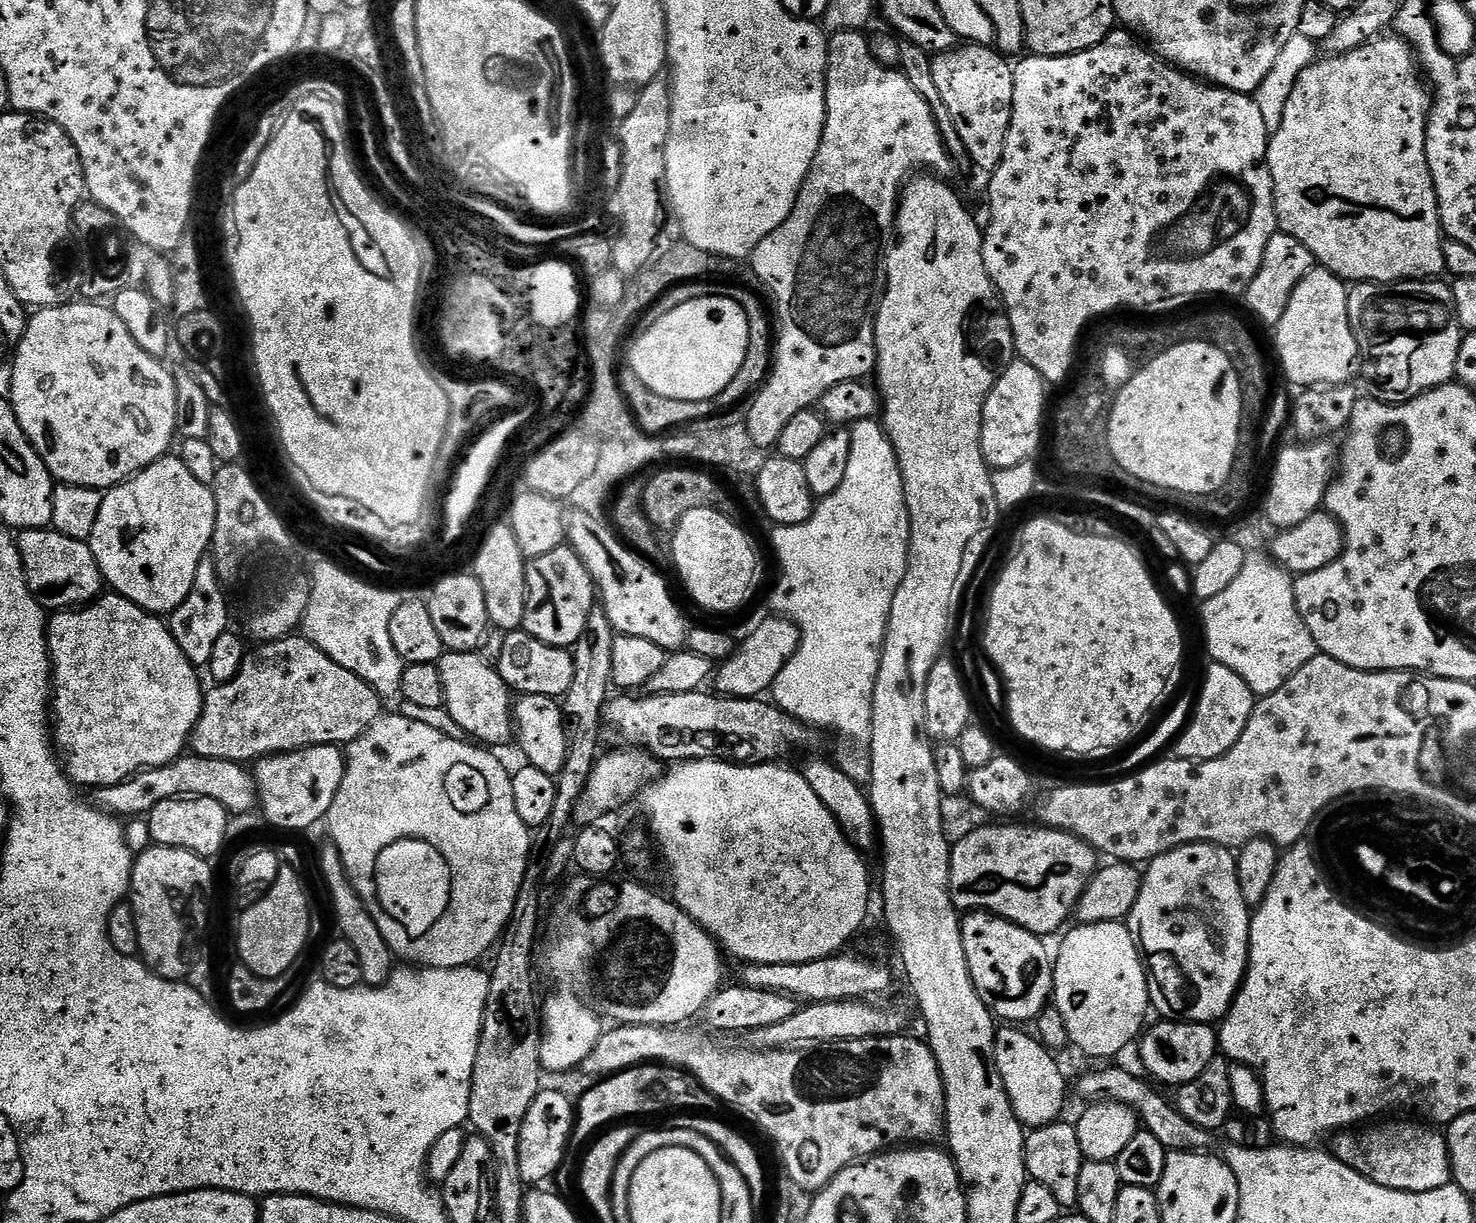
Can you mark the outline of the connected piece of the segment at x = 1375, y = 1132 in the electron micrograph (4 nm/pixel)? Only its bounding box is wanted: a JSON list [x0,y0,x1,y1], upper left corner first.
[1330,1123,1452,1193]

